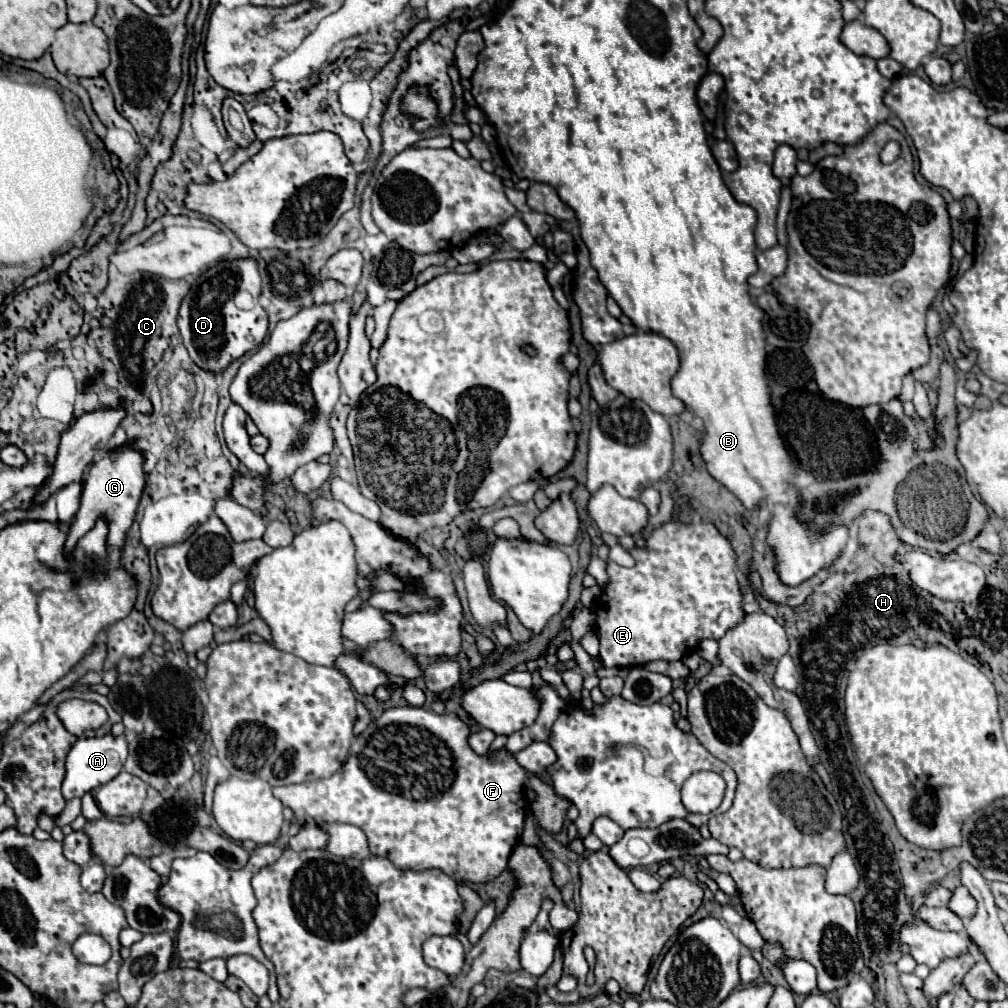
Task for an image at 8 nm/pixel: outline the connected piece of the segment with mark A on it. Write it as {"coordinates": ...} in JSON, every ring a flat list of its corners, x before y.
{"coordinates":[[106,733,102,737,80,739,72,747,72,751,68,753,68,759,66,759,66,779,64,779,64,785,62,785,64,799,70,801,72,797,82,797,84,793,92,791,94,787,102,787,104,783,114,779,122,771,126,757,128,757,126,733,122,733,118,737,114,737,112,733]]}

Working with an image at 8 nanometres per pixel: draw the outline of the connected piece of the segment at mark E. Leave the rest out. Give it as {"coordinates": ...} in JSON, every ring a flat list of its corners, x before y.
{"coordinates":[[668,521,662,527,658,527,650,539,646,541,644,549,632,549,630,555,636,559,636,565,632,569,620,567,616,563,608,563,608,575,610,581,602,591,602,597,598,599,598,605,594,607,596,613,596,627,598,627,598,637,600,637,600,661,604,667,632,667,632,665,646,665,650,661,656,659,664,659,664,661,680,661,684,655,688,655,688,651,694,651,694,647,702,641,702,639,720,639,732,625,738,625,744,617,742,609,740,609,740,601,742,601,742,593,740,593,740,585,738,585,738,577,734,573,736,569,736,553,730,545,730,541,726,537,722,537,718,533,718,529,712,523,690,523,684,525,680,521]]}

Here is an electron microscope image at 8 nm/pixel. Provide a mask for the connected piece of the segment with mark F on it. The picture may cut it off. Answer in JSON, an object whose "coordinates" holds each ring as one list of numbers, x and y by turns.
{"coordinates":[[390,707,386,709,378,721,374,719,368,729,354,739,348,759,342,765,342,769,338,773,334,773,328,779,316,779,316,781,308,781,308,783,300,783,300,785,284,785,284,787,274,787,272,793,274,797,278,797,286,807,290,807,294,811,294,827,290,827,290,835,294,835,298,831,298,827,306,821,316,821,316,823,350,823,360,827,366,837,368,837,368,845,370,845,370,853,376,857,386,857,394,863,394,867,402,869,402,871,426,871,426,869,440,869,446,875,452,875,454,879,470,879,474,883,482,883,482,881,490,881,494,877,498,877,506,865,508,865,508,857,512,853,512,849,520,843,520,833,522,833,522,825,524,825,524,817,526,817,526,797,524,797,524,785,526,785,526,771,524,767,518,765,518,761,506,751,502,749,494,763,488,761,488,757,480,757,476,755,470,745,468,745,468,735,470,729,468,725,464,725,456,715,436,715,430,709,422,709,422,707]]}

